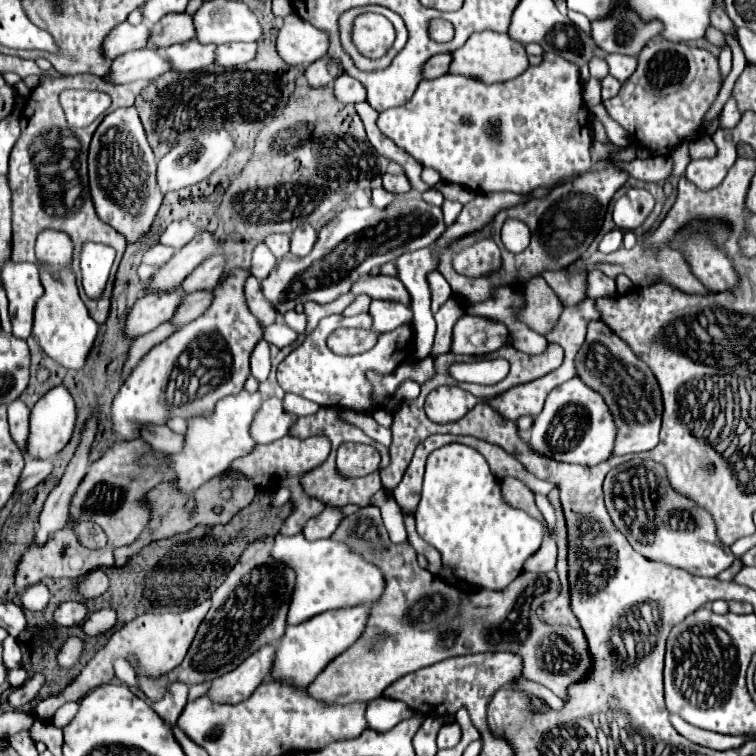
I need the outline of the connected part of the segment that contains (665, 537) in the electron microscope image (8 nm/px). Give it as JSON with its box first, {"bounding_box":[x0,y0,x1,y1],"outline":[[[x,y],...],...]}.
{"bounding_box":[604,458,734,578],"outline":[[[632,458],[610,470],[604,480],[604,500],[616,528],[628,538],[632,548],[648,560],[664,562],[704,578],[716,578],[730,568],[734,554],[716,538],[712,516],[692,500],[674,492],[660,464]]]}

